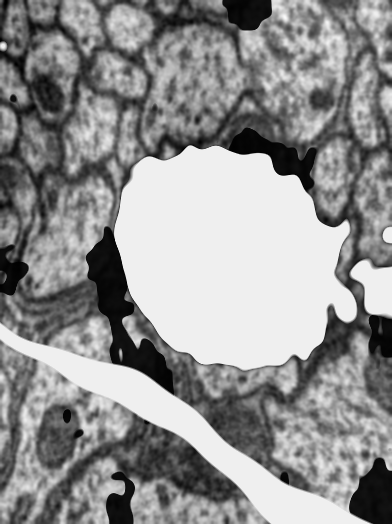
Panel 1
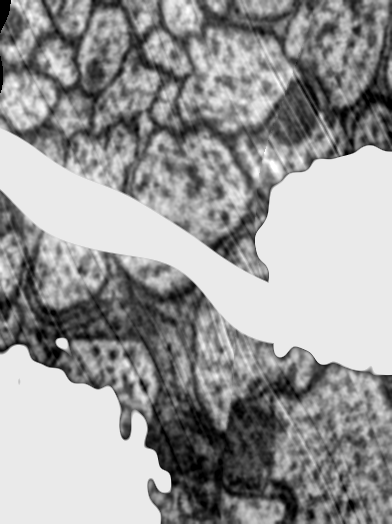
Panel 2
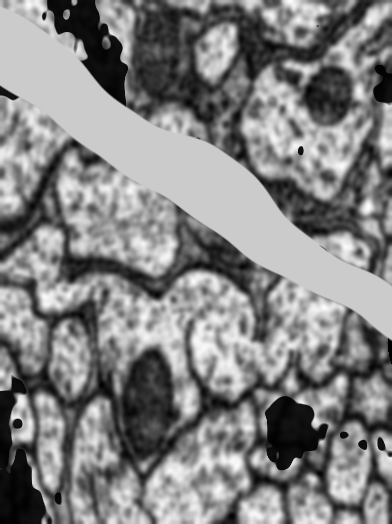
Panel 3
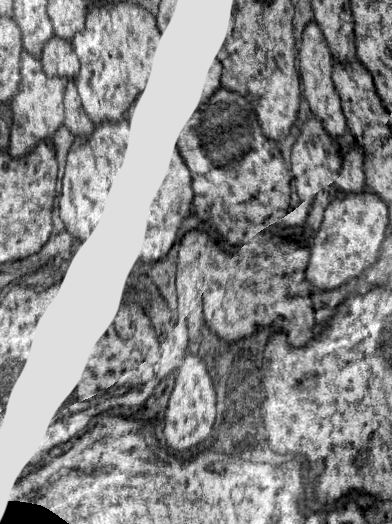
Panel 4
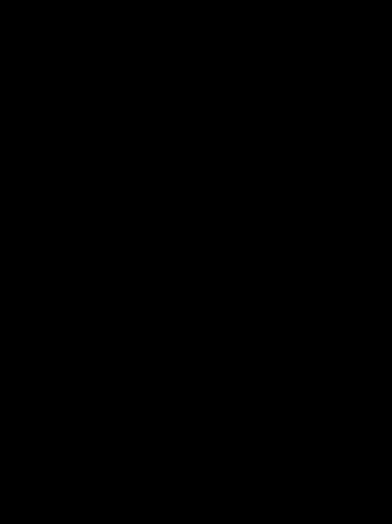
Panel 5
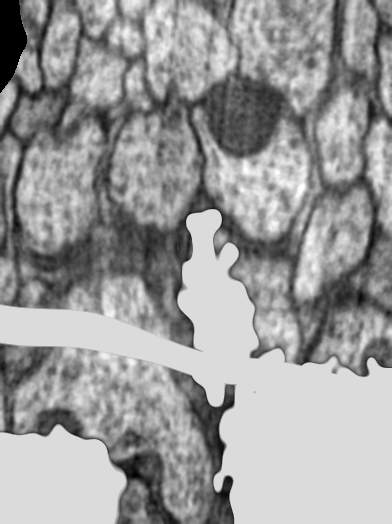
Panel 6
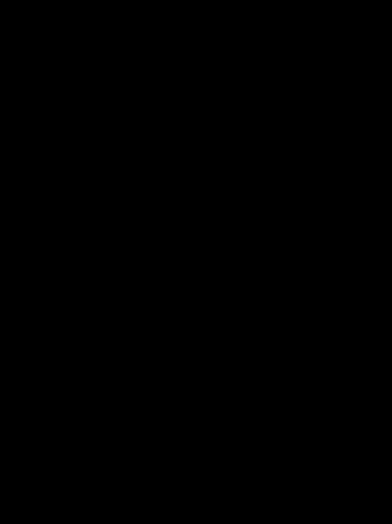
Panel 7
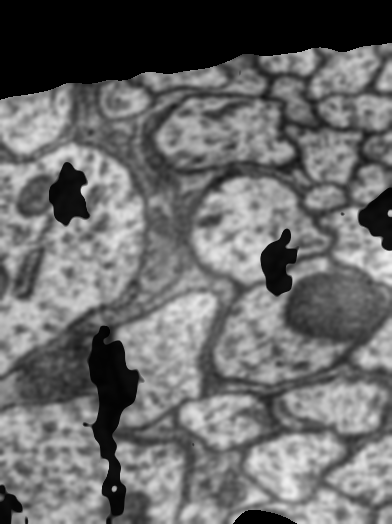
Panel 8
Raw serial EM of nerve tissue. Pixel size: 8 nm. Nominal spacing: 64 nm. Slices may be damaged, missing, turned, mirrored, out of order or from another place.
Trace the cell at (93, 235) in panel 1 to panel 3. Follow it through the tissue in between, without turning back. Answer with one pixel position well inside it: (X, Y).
(306, 305)

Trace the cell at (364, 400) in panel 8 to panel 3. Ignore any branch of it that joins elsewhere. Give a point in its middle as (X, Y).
(69, 368)

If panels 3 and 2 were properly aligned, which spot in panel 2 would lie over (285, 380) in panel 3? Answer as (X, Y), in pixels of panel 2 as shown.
(151, 122)

